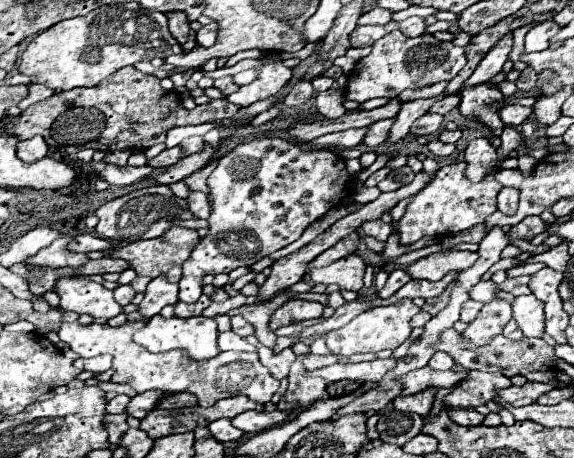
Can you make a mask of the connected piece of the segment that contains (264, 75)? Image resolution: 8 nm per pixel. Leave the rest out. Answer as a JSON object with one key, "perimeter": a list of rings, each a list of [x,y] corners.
{"perimeter":[[[283,63],[265,65],[259,69],[259,77],[253,83],[239,87],[239,91],[231,93],[227,101],[239,107],[249,107],[259,99],[277,95],[289,83],[289,79],[291,79],[291,69],[287,69]]]}

